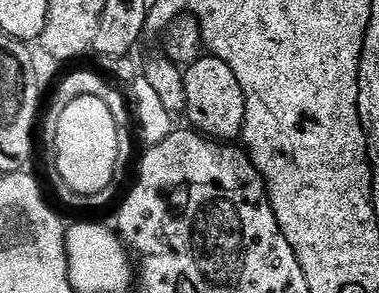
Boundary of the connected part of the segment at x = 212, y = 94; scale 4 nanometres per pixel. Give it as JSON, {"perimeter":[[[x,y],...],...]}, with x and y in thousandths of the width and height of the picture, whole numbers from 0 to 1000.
{"perimeter":[[[530,188],[483,239],[483,256],[488,283],[483,382],[496,392],[493,423],[515,451],[557,468],[565,481],[620,485],[649,440],[649,338],[639,283],[628,283],[617,242],[607,242],[607,229],[586,215],[586,201]]]}

